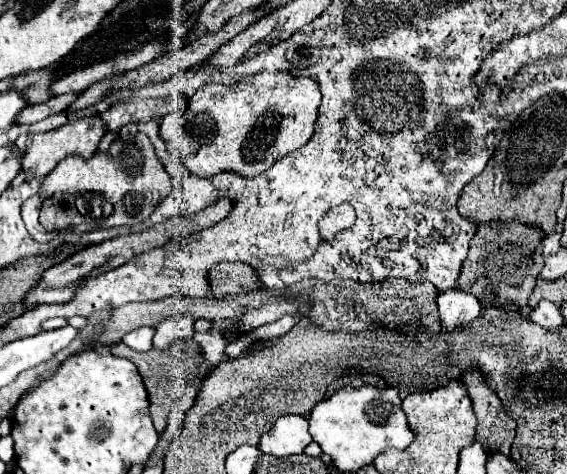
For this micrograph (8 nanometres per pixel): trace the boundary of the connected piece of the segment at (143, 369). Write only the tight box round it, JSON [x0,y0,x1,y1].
[111,339,211,433]

